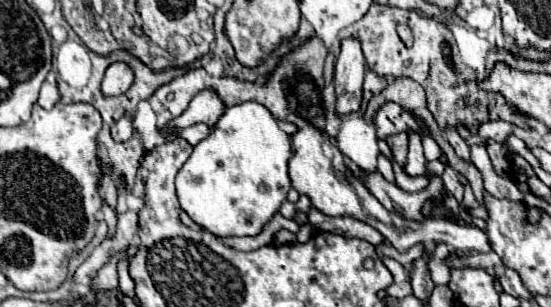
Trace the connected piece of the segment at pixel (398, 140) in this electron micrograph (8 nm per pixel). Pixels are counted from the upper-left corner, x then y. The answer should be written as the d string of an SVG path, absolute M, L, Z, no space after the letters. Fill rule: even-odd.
M407 133L389 135L385 141L391 145L393 153L397 155L397 159L399 159L399 165L405 165L405 161L407 161Z

